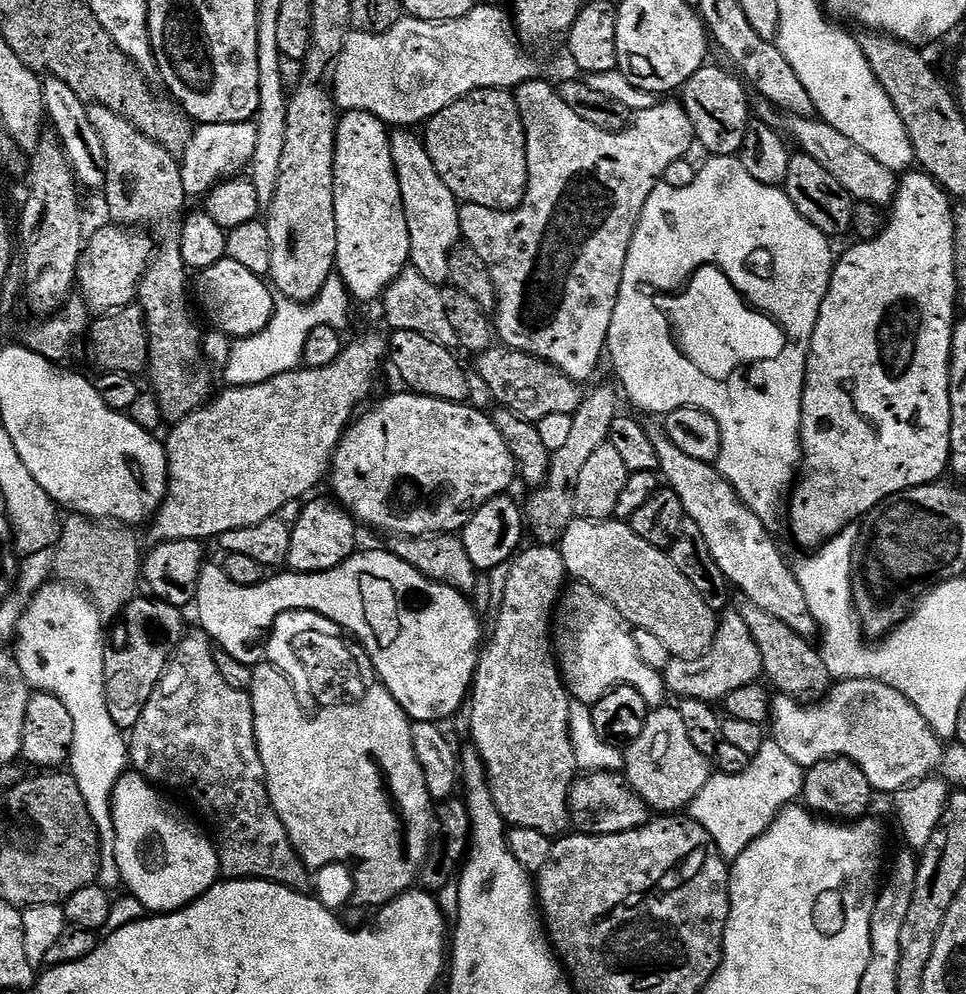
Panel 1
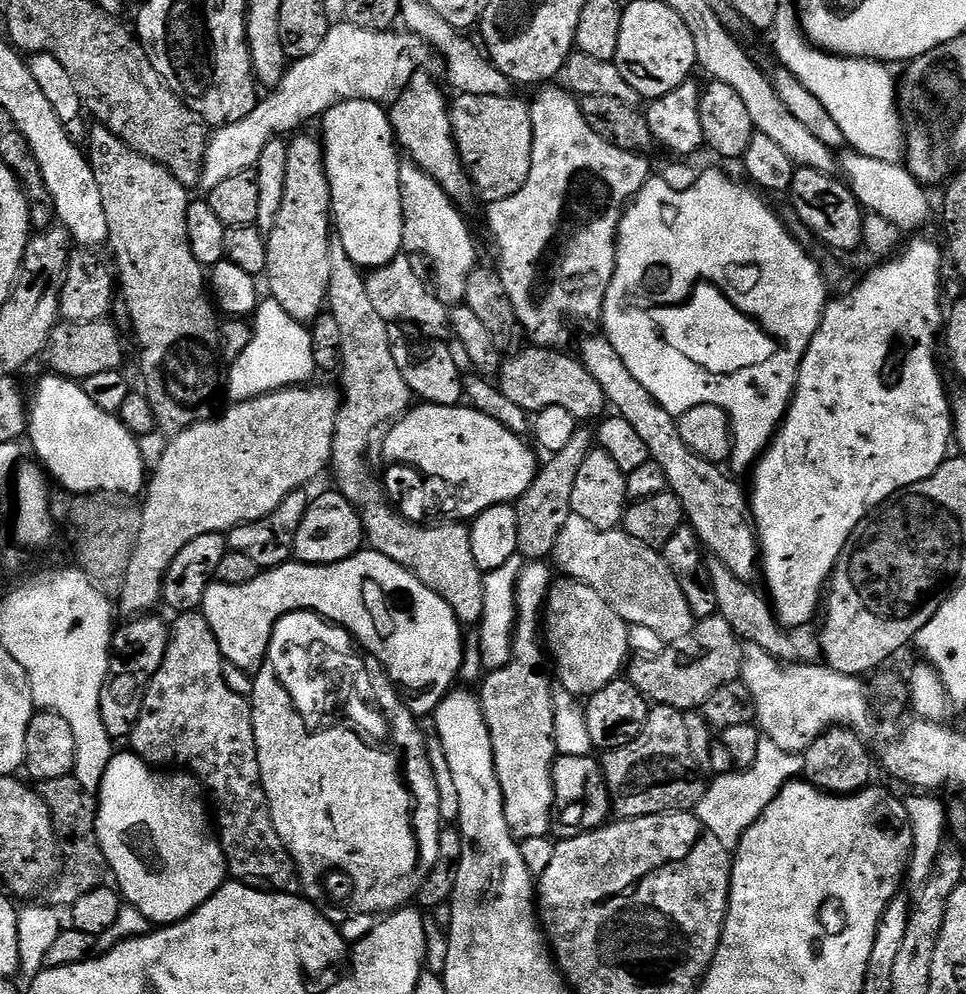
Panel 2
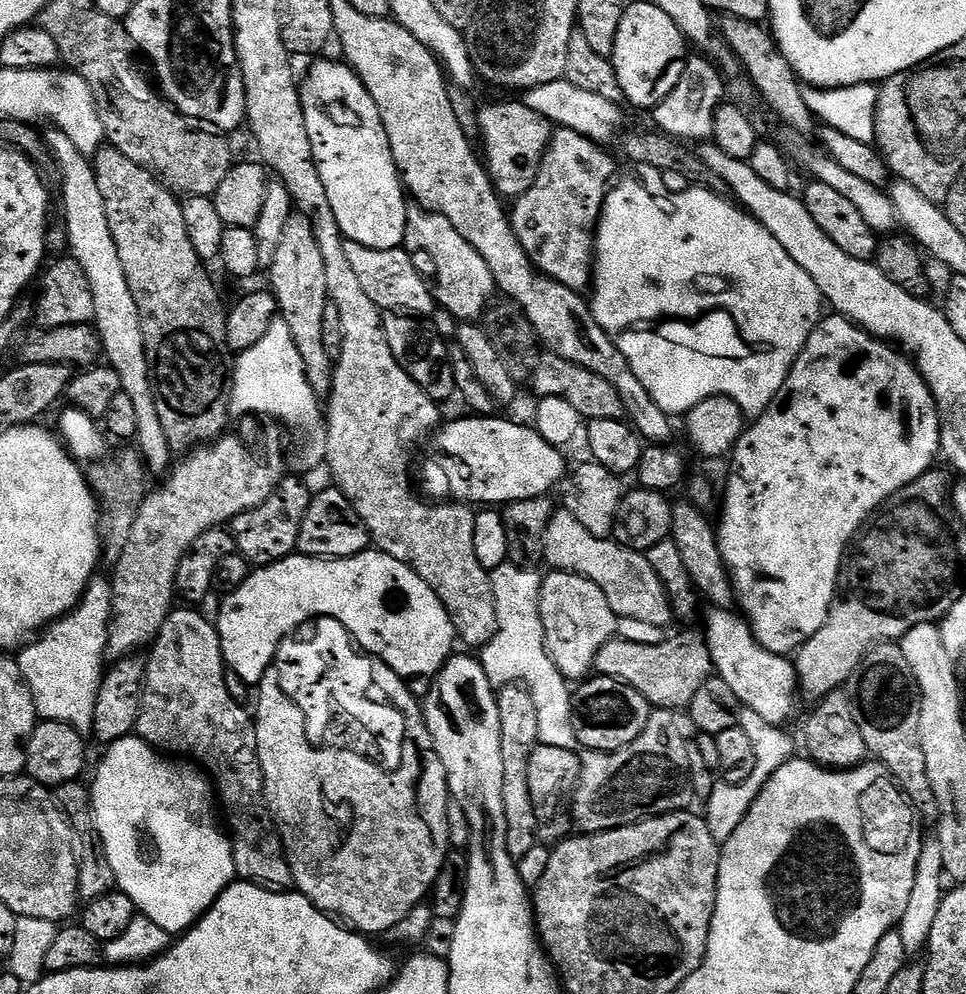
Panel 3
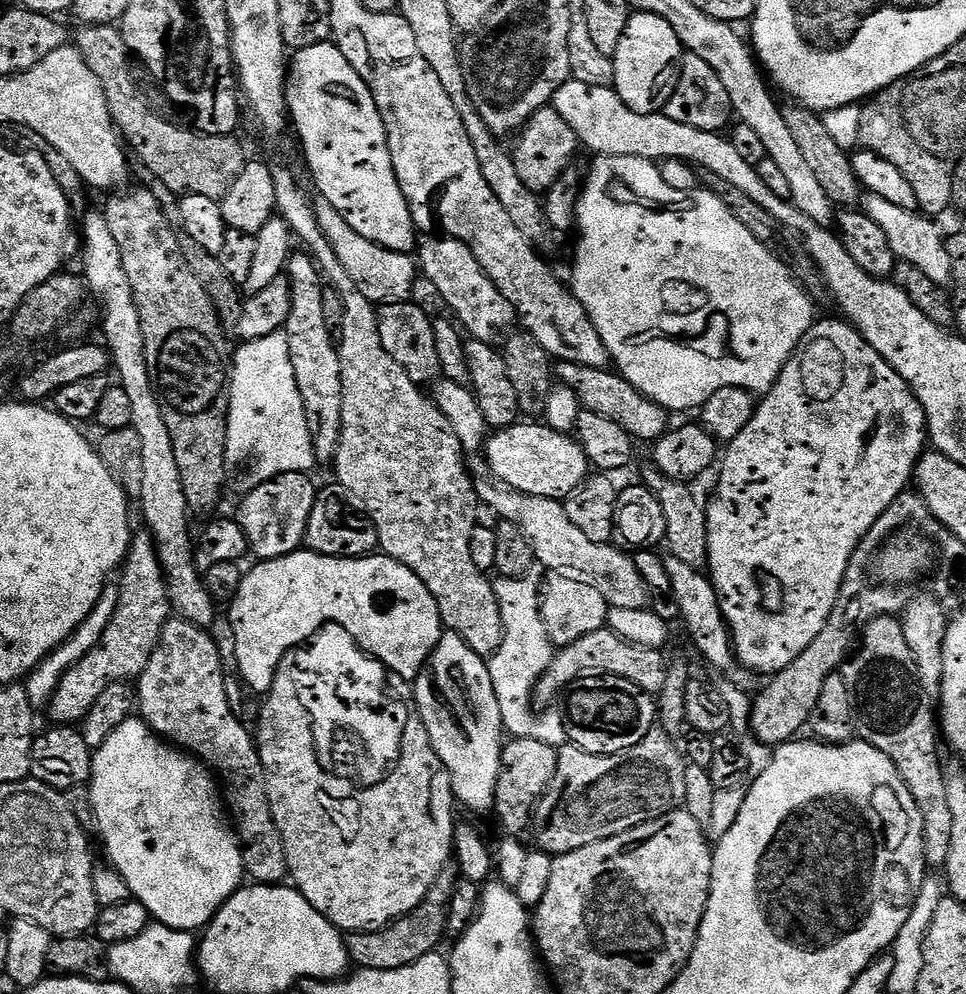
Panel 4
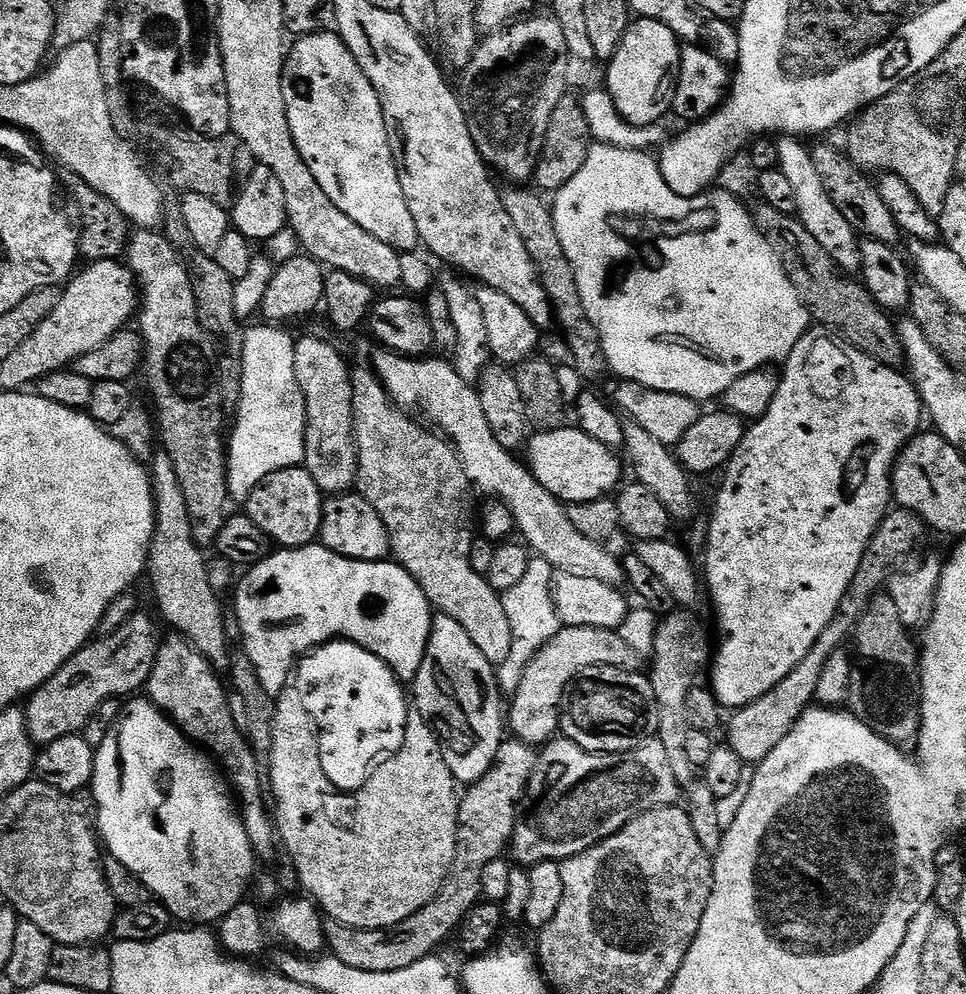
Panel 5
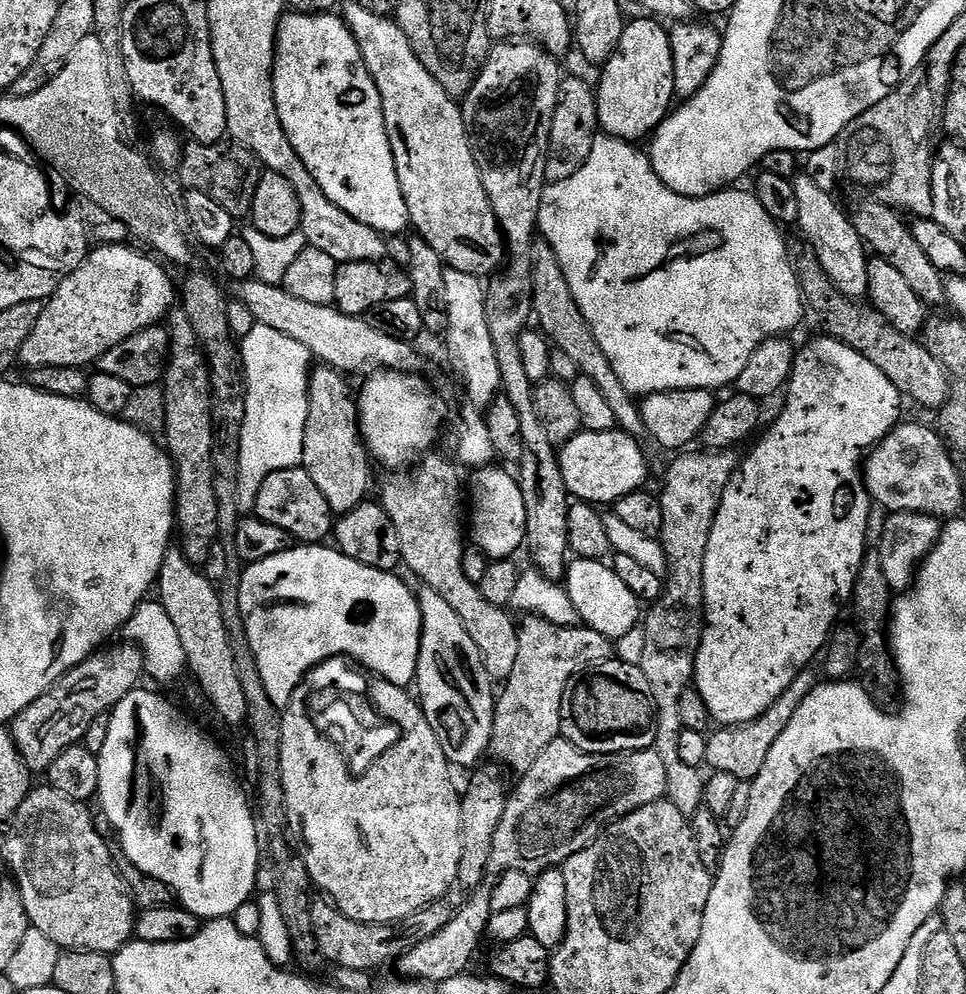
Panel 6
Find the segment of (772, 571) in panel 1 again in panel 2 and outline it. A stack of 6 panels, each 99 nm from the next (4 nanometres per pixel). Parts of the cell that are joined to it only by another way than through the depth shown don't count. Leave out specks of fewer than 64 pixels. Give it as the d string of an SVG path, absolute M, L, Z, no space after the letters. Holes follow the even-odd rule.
M597 334L586 337L580 344L578 359L602 386L615 415L626 418L626 422L634 426L642 442L646 442L649 457L658 462L658 466L662 466L668 491L675 494L678 502L682 502L687 523L695 530L701 545L715 559L724 562L735 576L749 582L755 581L755 576L756 579L758 576L760 546L745 489L743 492L734 481L727 480L723 472L725 469L721 465L712 464L690 451L686 442L682 442L680 427L673 413L667 412L653 398L650 390L646 390L646 386L642 386L638 378L630 374L630 370L626 370L626 364L622 362L622 358L618 358L618 352L614 350L614 346L610 346L607 336Z

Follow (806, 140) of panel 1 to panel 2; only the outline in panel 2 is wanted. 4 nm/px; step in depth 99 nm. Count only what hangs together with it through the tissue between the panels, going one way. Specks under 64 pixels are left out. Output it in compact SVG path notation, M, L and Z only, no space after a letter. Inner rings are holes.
M844 150L838 156L838 168L842 173L861 209L874 215L881 215L894 223L901 230L916 228L928 220L928 196L925 185L915 180L903 163L891 164L878 162L878 158L870 158L853 150Z

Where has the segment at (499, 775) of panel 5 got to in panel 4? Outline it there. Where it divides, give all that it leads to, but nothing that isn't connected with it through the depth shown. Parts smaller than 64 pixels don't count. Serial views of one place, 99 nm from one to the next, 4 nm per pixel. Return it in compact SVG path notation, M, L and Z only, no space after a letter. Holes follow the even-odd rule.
M512 738L505 743L504 753L500 755L500 777L496 783L494 805L496 820L504 834L519 837L520 831L530 824L530 813L538 797L556 773L556 753L557 749L546 746L546 742L534 742L534 738ZM449 866L438 874L434 886L426 894L426 898L418 907L398 918L386 928L373 932L349 932L346 936L348 959L357 969L366 970L402 970L402 966L410 966L410 962L418 962L418 958L426 958L426 954L437 951L440 943L446 940L448 931L448 903L458 883L458 872Z

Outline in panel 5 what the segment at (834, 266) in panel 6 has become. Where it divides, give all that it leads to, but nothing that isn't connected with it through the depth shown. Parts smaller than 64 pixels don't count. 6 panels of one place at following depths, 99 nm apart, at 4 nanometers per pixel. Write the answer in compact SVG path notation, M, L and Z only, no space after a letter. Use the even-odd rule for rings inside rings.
M780 136L776 140L779 168L782 174L786 174L790 186L794 189L794 198L798 201L795 217L802 222L802 226L806 226L806 230L810 230L810 234L814 234L814 239L822 245L822 250L826 250L826 254L830 254L830 258L834 258L841 272L859 273L861 237L857 235L854 227L846 222L845 216L826 194L825 187L821 183L821 176L814 166L809 145L804 144L807 143L795 136Z

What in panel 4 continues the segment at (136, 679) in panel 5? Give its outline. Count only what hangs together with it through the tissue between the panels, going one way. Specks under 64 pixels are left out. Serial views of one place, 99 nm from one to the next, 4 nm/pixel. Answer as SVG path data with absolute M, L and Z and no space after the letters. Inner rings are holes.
M147 530L137 531L132 537L127 557L119 569L120 597L117 610L102 635L101 641L78 663L70 666L57 684L56 692L46 707L46 714L56 726L76 726L86 718L90 706L109 686L135 681L146 670L150 654L160 641L160 631L170 619L172 603L168 600L168 587L164 571Z

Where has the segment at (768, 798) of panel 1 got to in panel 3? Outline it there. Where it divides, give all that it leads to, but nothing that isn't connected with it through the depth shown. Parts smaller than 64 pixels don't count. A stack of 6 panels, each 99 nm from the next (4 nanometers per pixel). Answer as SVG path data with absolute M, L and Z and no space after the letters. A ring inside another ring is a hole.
M741 707L738 727L746 730L746 735L750 737L750 742L754 742L756 761L754 762L754 771L751 772L750 778L746 778L744 784L717 783L716 789L712 791L710 798L706 801L706 808L708 808L706 819L710 826L710 834L714 834L716 843L721 846L728 841L730 834L734 834L734 830L738 830L738 826L742 822L742 818L746 818L750 806L754 806L762 786L766 786L768 779L778 770L782 770L782 766L790 763L798 752L797 737L795 740L790 733L784 732L788 730L785 730L781 725L766 722L766 718L761 718L759 714L754 714L754 710Z

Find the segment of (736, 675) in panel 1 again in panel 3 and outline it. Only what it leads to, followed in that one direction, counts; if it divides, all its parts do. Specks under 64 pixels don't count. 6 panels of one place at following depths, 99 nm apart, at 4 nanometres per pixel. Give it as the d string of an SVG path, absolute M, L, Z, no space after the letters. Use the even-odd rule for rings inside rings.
M684 630L681 636L660 640L657 644L643 644L640 640L614 638L602 646L596 655L595 671L601 676L612 676L618 682L638 690L653 709L687 709L702 682L713 679L714 669L708 643L696 630Z

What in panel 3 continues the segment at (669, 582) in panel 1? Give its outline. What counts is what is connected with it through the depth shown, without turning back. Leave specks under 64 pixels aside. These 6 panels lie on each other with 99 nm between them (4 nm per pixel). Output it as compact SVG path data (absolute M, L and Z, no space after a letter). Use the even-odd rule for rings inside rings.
M563 510L553 511L544 531L544 558L549 569L558 572L573 572L594 582L606 594L610 610L621 620L633 620L636 624L649 624L652 628L664 628L673 623L670 602L654 566L647 555L617 544L615 539L595 536L585 530L574 514Z

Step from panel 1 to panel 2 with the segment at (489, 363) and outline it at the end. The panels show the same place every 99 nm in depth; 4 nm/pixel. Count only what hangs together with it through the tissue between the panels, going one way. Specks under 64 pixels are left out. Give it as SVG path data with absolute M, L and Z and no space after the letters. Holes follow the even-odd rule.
M527 347L505 355L500 366L498 386L510 402L522 406L529 414L546 410L546 406L562 406L562 410L570 410L578 422L595 421L605 415L609 407L606 394L575 355L567 356L564 350L554 348Z

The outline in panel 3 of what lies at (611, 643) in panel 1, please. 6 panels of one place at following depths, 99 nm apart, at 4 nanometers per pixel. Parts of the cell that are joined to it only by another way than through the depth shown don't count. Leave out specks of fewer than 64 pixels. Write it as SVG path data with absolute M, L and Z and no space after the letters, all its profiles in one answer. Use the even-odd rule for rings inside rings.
M552 570L544 576L542 582L540 613L546 646L554 666L558 666L565 680L583 681L595 669L598 650L602 650L602 646L606 646L606 642L617 635L618 617L614 610L610 610L606 594L602 594L594 582L578 574Z

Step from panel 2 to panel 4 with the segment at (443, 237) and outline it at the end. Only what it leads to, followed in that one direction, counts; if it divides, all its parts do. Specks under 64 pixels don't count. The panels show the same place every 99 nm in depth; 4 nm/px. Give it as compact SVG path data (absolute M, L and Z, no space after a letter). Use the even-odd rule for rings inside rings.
M432 238L421 239L418 244L418 268L423 279L438 286L439 293L445 298L447 311L456 314L455 319L471 339L496 344L513 327L511 324L517 323L514 306L506 298L506 294L502 294L502 290L498 290L498 286L490 282L478 258L474 258L470 246L451 238L428 239Z

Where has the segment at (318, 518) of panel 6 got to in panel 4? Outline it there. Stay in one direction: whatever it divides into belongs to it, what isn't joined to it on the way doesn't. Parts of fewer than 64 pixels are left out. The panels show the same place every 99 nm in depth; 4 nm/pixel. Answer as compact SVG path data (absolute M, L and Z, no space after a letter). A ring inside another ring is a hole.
M307 472L278 474L243 493L245 496L240 500L240 509L234 512L234 519L242 526L249 553L256 555L257 561L289 556L305 547L310 510L314 510L318 491L318 484L312 478Z

